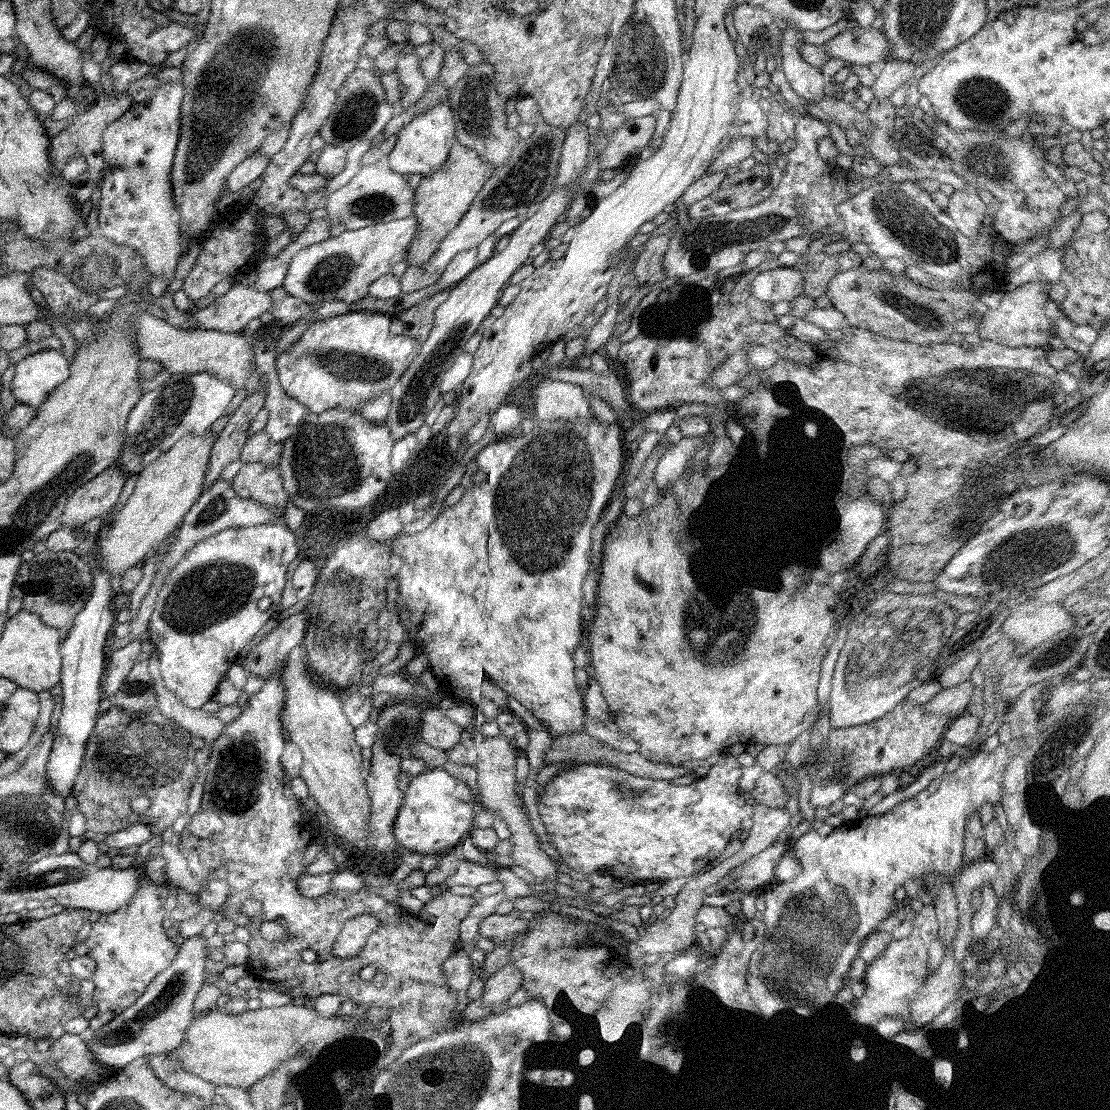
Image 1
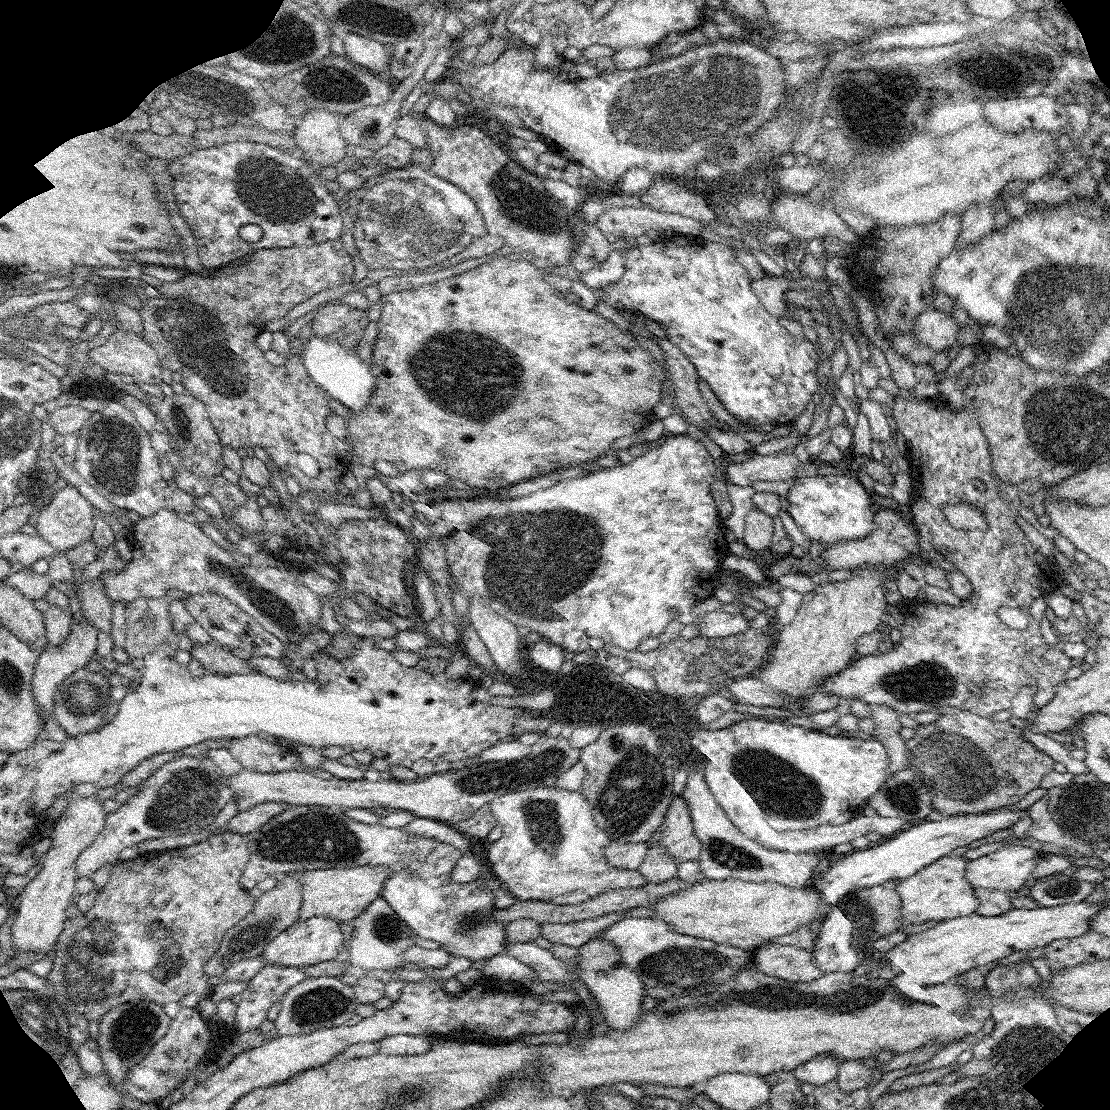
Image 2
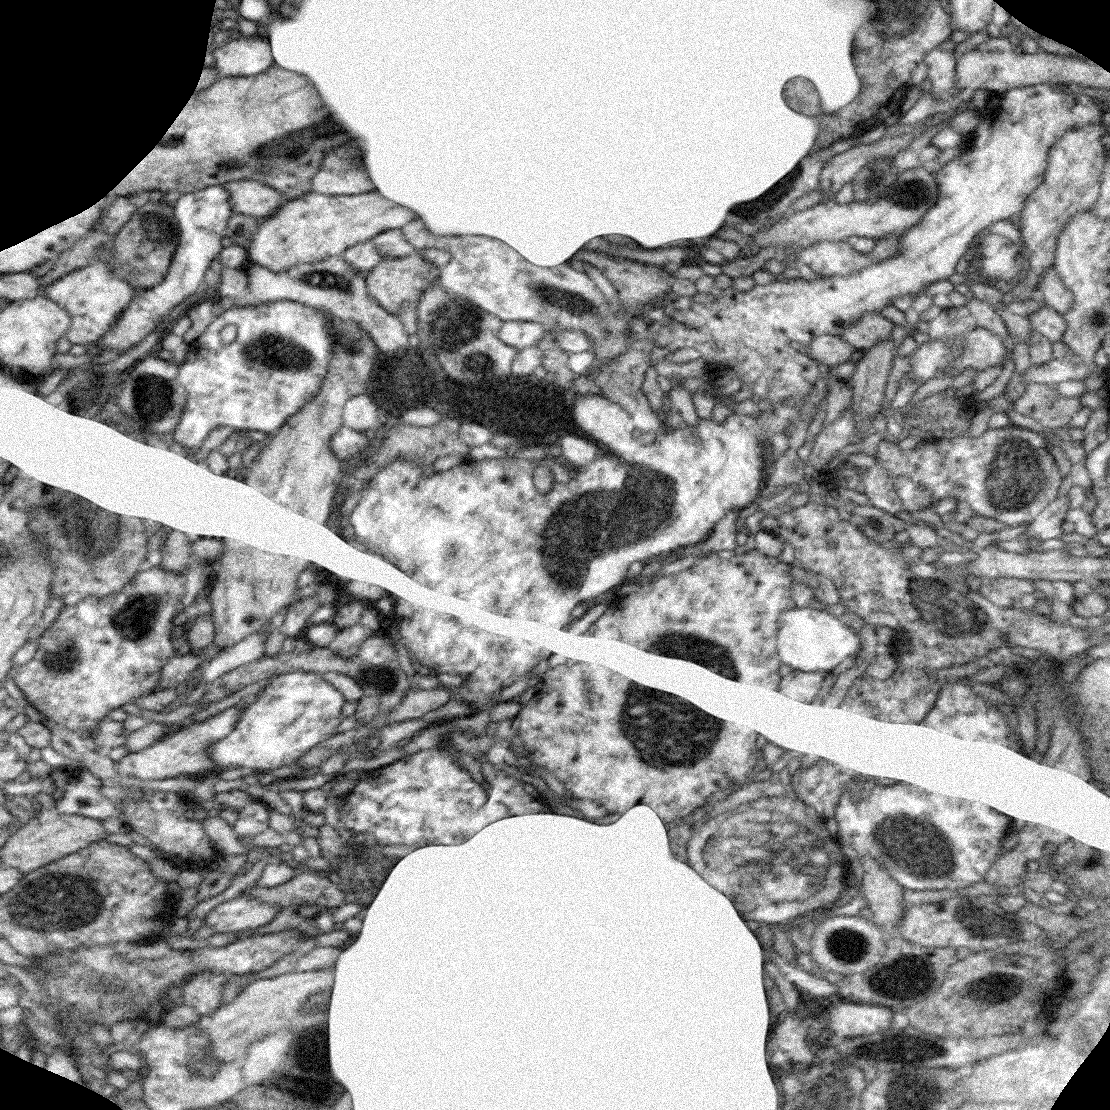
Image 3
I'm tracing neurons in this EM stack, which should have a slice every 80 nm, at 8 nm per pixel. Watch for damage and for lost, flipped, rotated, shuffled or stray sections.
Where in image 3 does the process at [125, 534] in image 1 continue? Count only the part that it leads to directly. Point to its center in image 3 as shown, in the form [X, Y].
[304, 231]

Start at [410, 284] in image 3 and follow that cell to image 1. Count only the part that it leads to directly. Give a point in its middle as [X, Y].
[252, 481]

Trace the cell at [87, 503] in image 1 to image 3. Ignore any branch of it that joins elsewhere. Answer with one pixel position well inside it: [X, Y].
[257, 201]

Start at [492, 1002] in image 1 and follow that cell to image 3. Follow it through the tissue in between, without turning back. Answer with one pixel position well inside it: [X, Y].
[239, 914]

